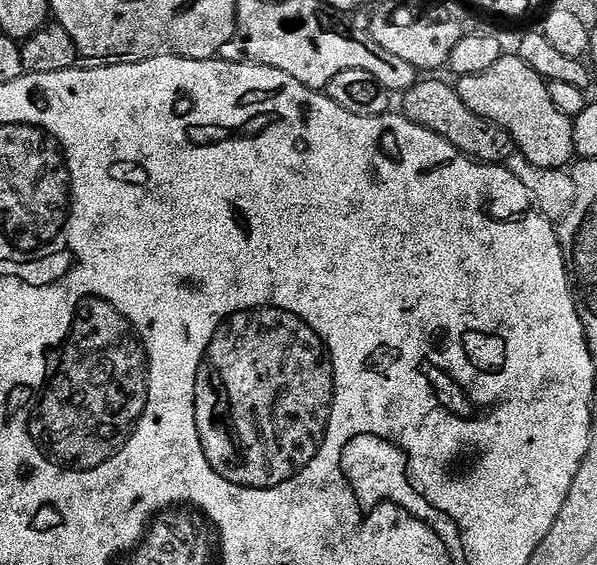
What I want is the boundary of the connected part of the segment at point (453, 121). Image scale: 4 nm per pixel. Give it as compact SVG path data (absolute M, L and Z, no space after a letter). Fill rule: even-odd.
M415 81L411 90L405 91L406 111L405 117L418 126L423 126L438 134L448 144L452 144L467 158L473 158L479 164L500 166L509 163L515 157L516 147L513 140L503 130L497 129L476 117L460 100L457 89L446 82Z

